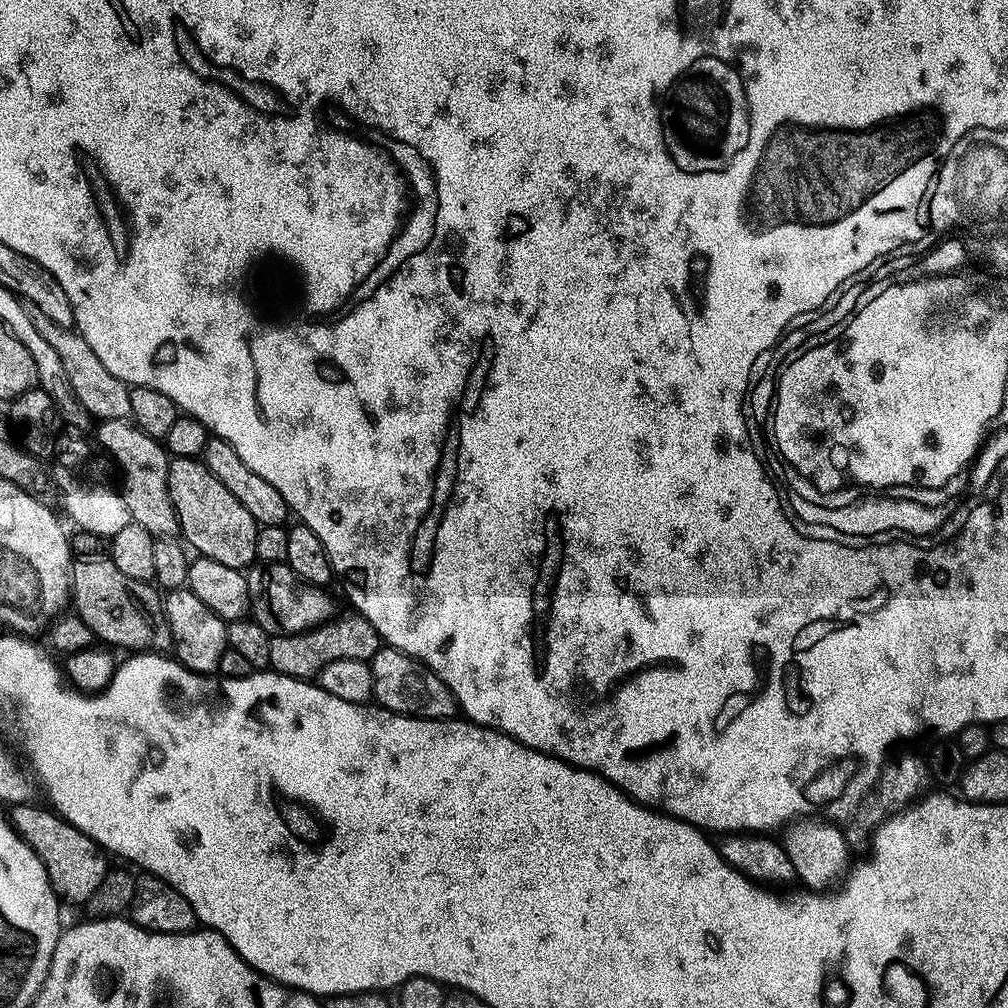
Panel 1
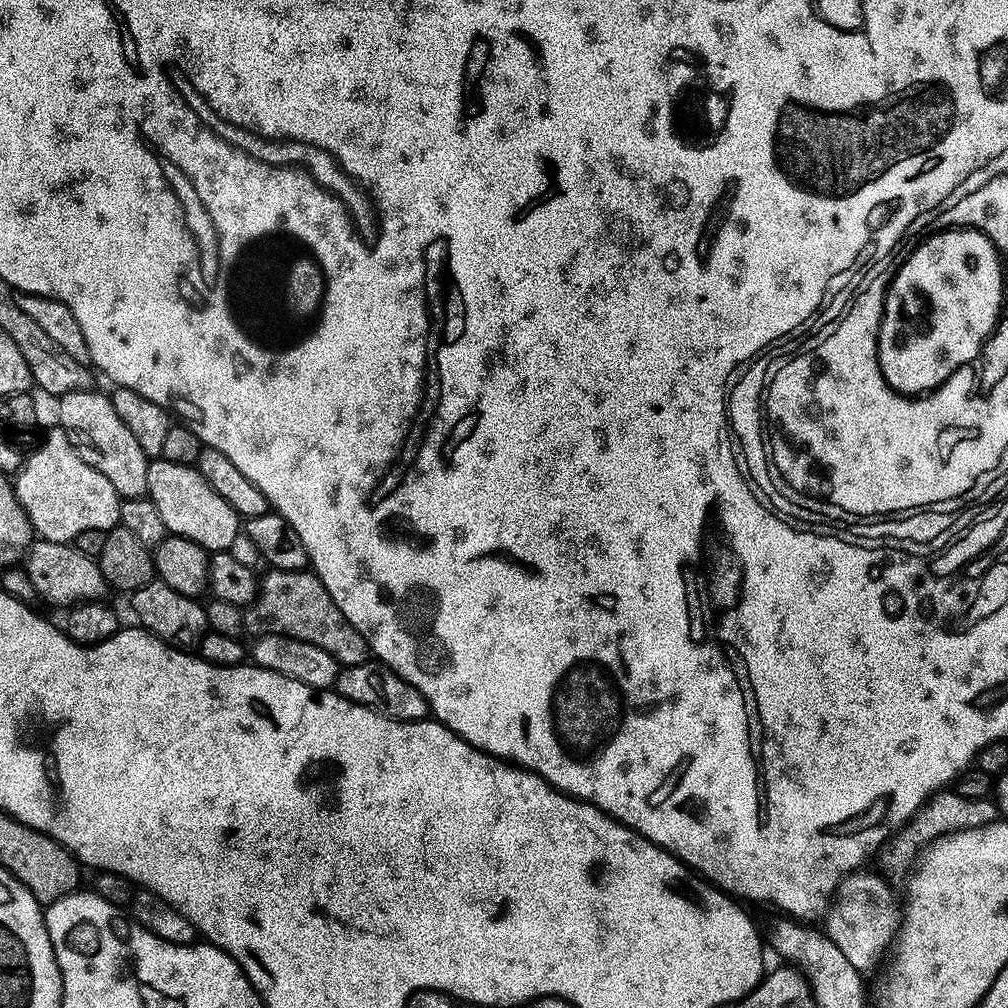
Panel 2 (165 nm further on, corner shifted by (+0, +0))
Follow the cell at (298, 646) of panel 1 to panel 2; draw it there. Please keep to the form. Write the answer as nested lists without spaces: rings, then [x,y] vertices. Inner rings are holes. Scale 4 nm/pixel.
[[[268,568],[265,576],[258,580],[256,596],[244,612],[245,629],[252,634],[263,634],[269,630],[298,638],[298,642],[310,642],[310,646],[318,646],[326,650],[337,665],[349,668],[359,664],[367,664],[370,660],[368,643],[358,630],[334,606],[334,598],[330,598],[330,590],[320,584],[320,579],[311,570],[282,570]]]

